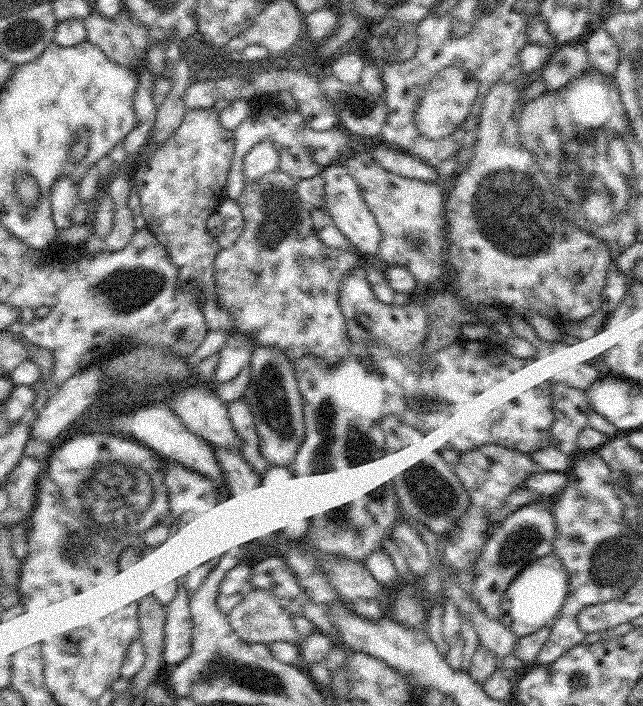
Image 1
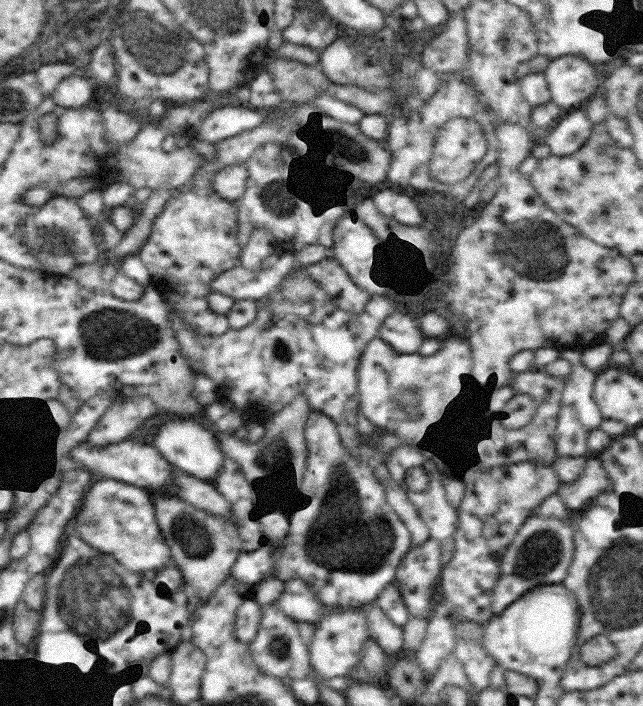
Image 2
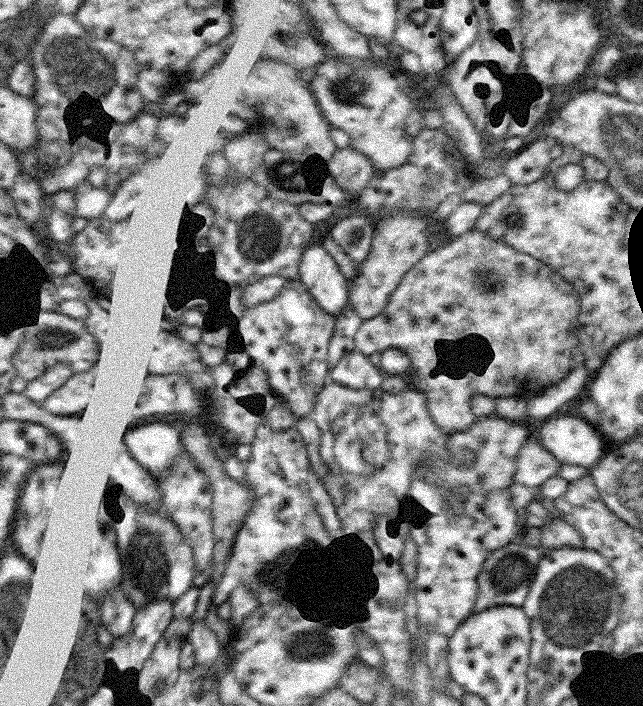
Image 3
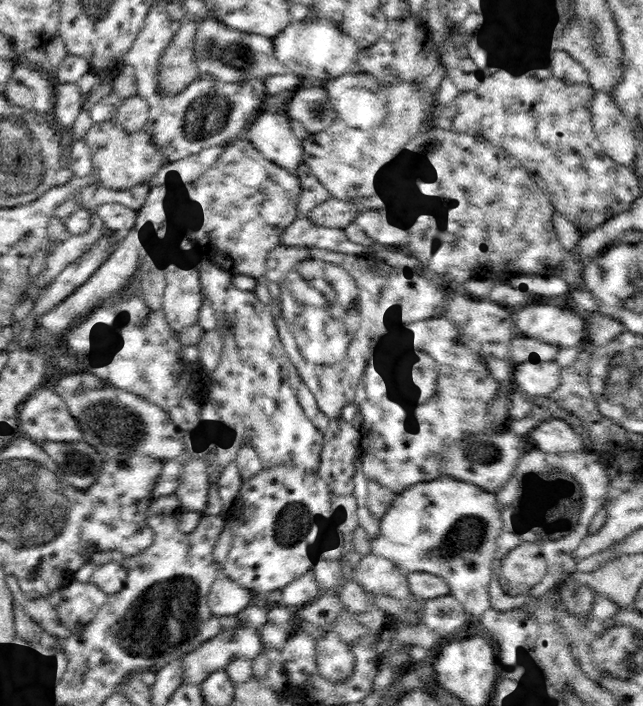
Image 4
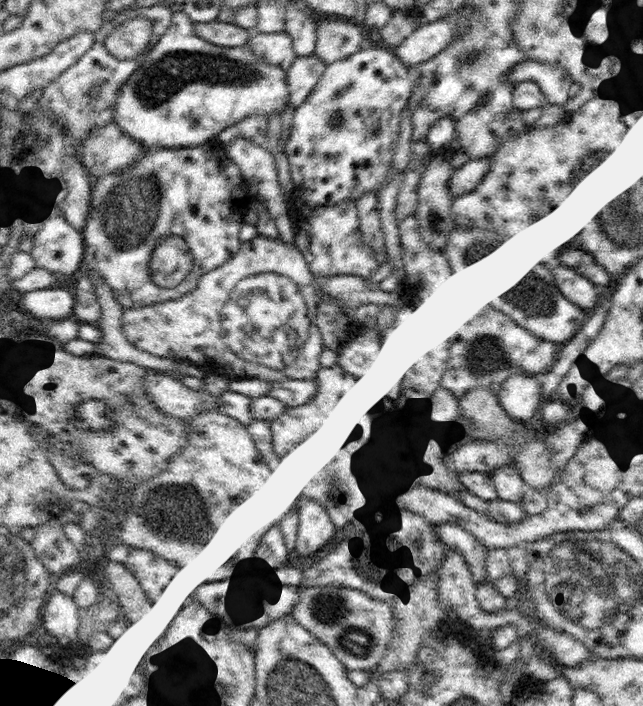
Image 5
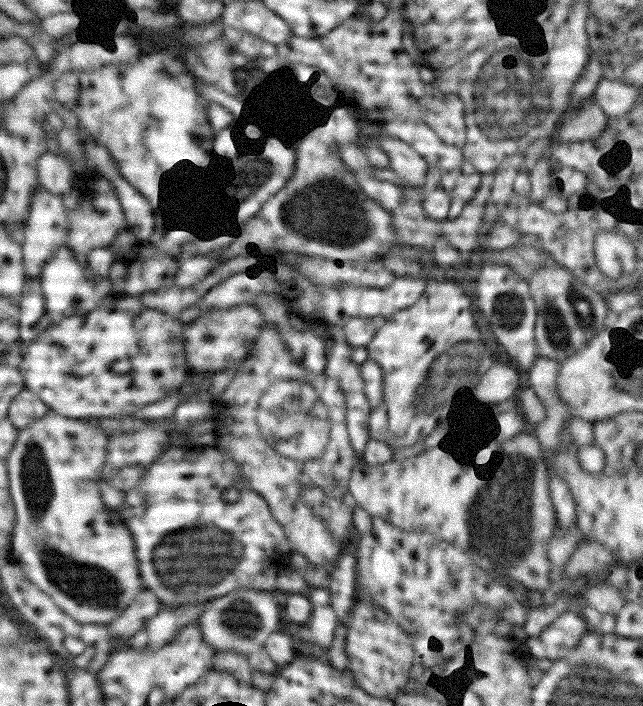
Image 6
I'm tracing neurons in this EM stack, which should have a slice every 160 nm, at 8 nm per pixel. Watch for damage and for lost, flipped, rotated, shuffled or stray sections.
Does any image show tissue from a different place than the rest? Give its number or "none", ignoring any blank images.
none

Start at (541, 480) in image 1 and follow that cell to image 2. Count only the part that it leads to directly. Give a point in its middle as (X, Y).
(581, 494)

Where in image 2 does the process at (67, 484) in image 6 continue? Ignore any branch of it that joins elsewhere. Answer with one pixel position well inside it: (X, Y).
(535, 636)

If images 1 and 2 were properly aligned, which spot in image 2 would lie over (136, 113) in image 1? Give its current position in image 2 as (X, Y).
(137, 171)

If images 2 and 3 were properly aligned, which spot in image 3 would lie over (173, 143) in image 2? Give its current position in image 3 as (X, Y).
(105, 167)

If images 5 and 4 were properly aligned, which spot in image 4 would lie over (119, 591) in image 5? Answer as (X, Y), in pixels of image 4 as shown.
(430, 21)

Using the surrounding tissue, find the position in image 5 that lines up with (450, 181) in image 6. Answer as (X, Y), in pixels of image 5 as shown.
(520, 495)

